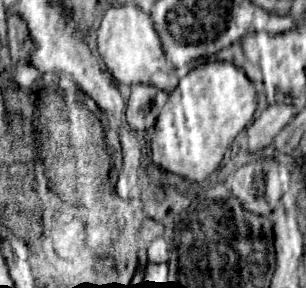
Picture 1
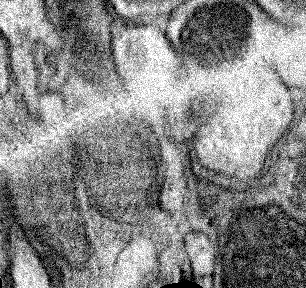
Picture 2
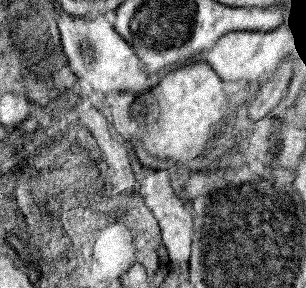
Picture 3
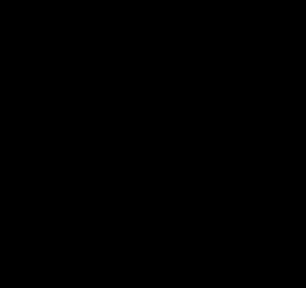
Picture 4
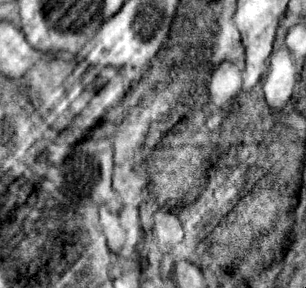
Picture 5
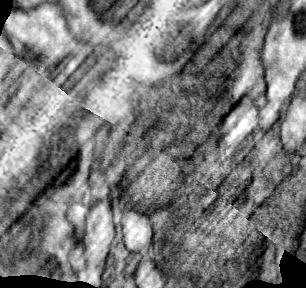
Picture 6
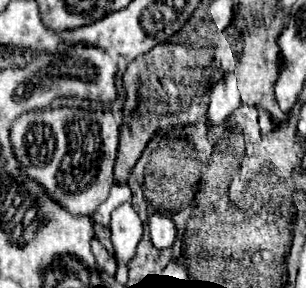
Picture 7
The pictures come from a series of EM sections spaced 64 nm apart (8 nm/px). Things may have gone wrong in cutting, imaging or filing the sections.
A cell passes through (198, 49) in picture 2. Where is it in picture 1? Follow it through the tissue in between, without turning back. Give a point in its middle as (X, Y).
(208, 12)

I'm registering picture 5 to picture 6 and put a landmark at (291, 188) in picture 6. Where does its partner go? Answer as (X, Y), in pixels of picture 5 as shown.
(283, 147)

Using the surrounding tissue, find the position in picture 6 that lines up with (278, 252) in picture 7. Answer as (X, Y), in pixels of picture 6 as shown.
(250, 262)

